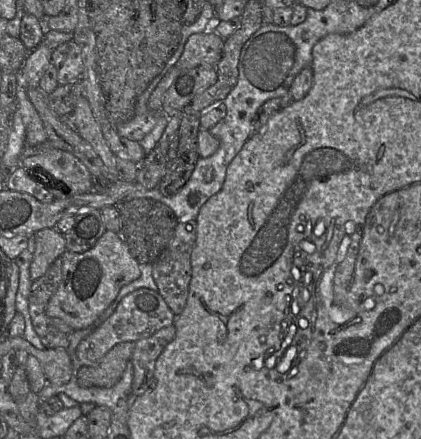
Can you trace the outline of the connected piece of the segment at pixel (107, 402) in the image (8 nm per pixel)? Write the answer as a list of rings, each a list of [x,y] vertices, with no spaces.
[[[129,360],[123,376],[111,387],[81,387],[75,375],[66,384],[53,385],[47,383],[38,393],[38,398],[47,400],[53,395],[64,393],[78,403],[93,403],[96,406],[106,406],[111,411],[123,406],[132,399],[133,366]]]

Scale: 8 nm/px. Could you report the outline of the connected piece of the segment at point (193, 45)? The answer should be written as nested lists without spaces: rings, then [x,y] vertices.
[[[216,32],[192,34],[189,36],[183,54],[175,66],[183,69],[199,66],[215,68],[222,58],[223,47],[224,39]]]

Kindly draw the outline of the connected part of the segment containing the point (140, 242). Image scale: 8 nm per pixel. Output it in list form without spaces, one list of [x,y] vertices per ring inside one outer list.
[[[130,198],[118,202],[115,207],[121,215],[118,232],[139,264],[153,264],[174,236],[179,222],[173,210],[160,200],[153,198]]]

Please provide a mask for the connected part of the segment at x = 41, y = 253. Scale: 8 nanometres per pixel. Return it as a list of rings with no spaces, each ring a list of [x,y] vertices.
[[[56,227],[41,229],[34,238],[35,251],[30,265],[32,282],[42,277],[49,266],[67,250],[64,234]]]

